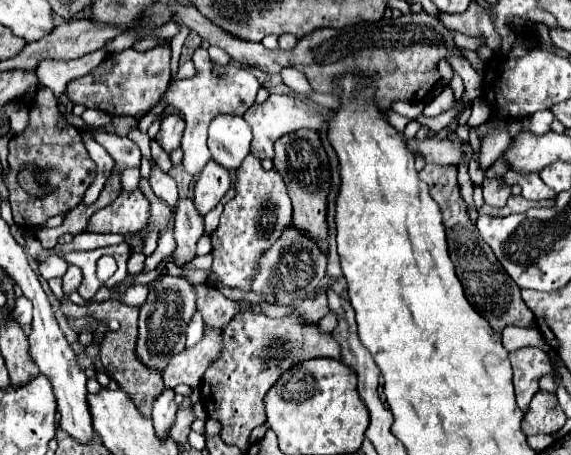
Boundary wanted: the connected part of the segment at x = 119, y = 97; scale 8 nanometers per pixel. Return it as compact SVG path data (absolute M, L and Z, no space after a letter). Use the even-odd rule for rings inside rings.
M169 45L153 47L147 51L125 49L117 55L103 59L91 73L69 81L65 95L73 101L73 105L85 105L87 109L101 109L109 115L115 115L117 109L117 115L135 117L149 111L167 91L171 83L169 61L171 61ZM93 95L95 95L95 103L93 103Z

